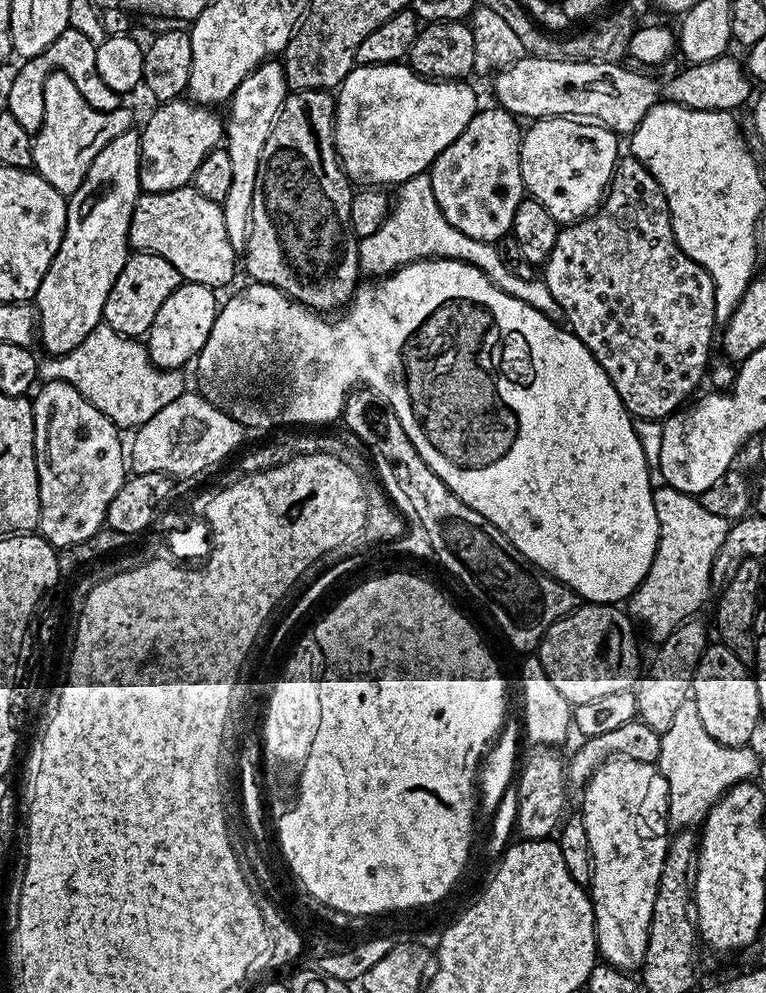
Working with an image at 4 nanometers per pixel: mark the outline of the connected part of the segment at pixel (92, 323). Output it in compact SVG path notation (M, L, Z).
M129 130L118 134L118 138L113 138L110 142L106 142L106 146L102 146L98 158L90 162L90 170L86 170L78 190L74 190L72 195L67 197L64 237L58 246L58 254L54 254L50 270L46 270L46 278L42 278L42 286L38 286L34 297L34 311L38 321L38 344L48 351L45 353L65 356L102 322L110 286L114 286L118 274L122 274L122 266L126 266L130 255L128 231L136 198L141 192L140 133Z

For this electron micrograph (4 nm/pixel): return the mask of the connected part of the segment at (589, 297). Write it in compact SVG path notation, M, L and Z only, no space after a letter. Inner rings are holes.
M631 154L621 155L616 162L616 169L604 193L604 199L600 202L600 207L585 216L584 219L561 227L558 242L554 242L554 250L550 250L550 258L542 265L542 272L544 272L542 273L544 285L550 290L550 294L554 294L554 302L558 302L558 306L562 306L567 327L572 335L577 336L584 343L586 350L590 350L590 354L600 363L602 370L606 370L606 374L610 378L614 390L618 390L629 416L637 421L657 420L657 422L663 422L672 413L681 411L683 404L680 403L699 386L700 379L705 379L706 369L709 367L708 355L712 352L712 331L716 327L718 328L716 307L714 306L714 282L710 278L710 274L706 274L706 270L702 270L702 266L698 266L698 262L691 260L678 246L678 242L674 238L672 219L668 213L666 194L662 190L662 186L658 186L654 174L650 174L650 170L646 170L644 163Z

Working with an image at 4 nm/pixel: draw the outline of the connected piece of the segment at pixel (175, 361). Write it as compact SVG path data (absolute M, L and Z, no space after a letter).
M181 282L174 294L162 302L146 337L146 347L154 363L160 368L180 370L185 367L183 364L191 365L195 361L202 346L206 346L206 338L210 338L210 330L214 326L218 311L216 295L205 284Z

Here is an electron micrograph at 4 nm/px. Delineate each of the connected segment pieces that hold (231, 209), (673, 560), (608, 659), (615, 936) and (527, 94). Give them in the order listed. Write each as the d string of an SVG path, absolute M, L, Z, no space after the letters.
M271 58L259 64L249 76L242 78L242 86L234 90L230 101L232 117L227 117L226 120L226 147L230 154L232 180L230 191L222 201L222 218L226 222L226 238L230 238L230 246L238 254L248 247L254 186L258 182L258 162L262 162L262 149L266 146L266 138L270 138L270 130L274 130L274 122L289 91L283 63Z
M667 486L652 493L654 510L658 514L660 541L646 578L630 597L631 615L648 627L656 642L669 636L679 624L693 619L708 596L712 584L712 563L724 544L729 521L710 514L695 496L687 496Z
M583 603L550 626L537 648L536 658L545 674L573 706L631 691L639 677L633 621L620 610L617 605Z
M613 758L607 760L588 779L587 784L582 789L582 795L584 795L582 815L586 830L590 834L590 850L592 851L592 883L590 885L590 895L592 898L594 918L596 919L596 947L599 955L602 957L603 963L613 964L620 971L632 974L644 963L644 955L646 954L646 946L648 945L648 931L650 930L650 922L654 914L654 898L658 894L658 882L662 878L662 866L664 865L664 859L668 853L668 845L670 843L670 829L668 827L668 781L660 773L657 765Z
M525 55L517 64L495 73L495 103L517 118L587 118L617 134L630 134L658 103L658 96L650 77L624 67L623 63L570 62Z

